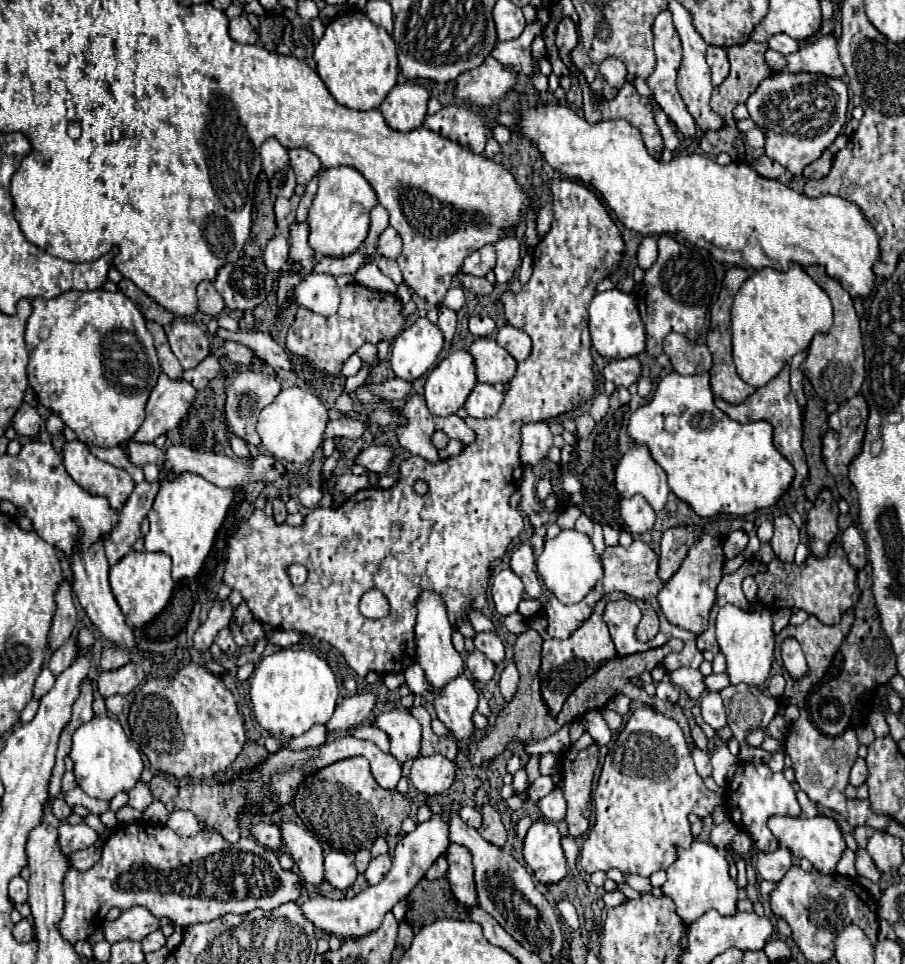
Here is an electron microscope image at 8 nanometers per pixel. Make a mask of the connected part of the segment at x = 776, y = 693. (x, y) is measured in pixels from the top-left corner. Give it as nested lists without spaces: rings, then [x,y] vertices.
[[[775,674],[769,678],[767,682],[767,692],[773,696],[773,698],[781,698],[783,696],[783,688],[785,688],[785,678],[781,674]]]

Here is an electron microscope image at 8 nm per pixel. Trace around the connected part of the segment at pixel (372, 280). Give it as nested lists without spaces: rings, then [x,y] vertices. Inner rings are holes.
[[[369,262],[365,264],[365,268],[359,268],[357,274],[355,274],[355,282],[371,288],[371,290],[377,290],[377,292],[389,292],[389,294],[395,294],[397,286],[393,284],[393,280],[389,280],[379,268],[377,264]]]

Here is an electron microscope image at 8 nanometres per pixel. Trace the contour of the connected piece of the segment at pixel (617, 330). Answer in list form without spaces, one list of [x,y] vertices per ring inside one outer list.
[[[617,288],[607,292],[597,292],[587,308],[589,312],[589,332],[593,348],[607,360],[631,358],[645,350],[645,326],[639,316],[635,296],[621,292]]]

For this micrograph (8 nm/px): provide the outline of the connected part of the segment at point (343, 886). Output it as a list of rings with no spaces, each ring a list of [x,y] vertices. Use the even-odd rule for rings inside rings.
[[[331,850],[323,856],[323,866],[325,866],[325,880],[339,890],[347,890],[353,886],[357,878],[357,870],[353,860],[341,852],[341,850]]]

